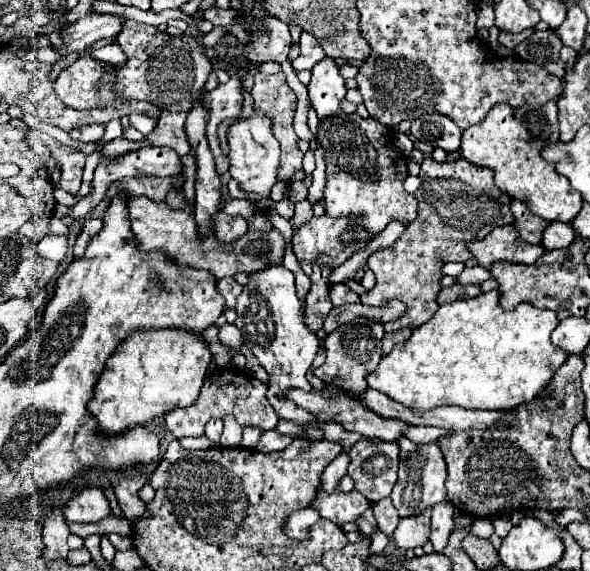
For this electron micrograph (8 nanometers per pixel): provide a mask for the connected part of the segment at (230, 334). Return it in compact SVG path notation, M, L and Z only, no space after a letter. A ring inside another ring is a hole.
M221 327L219 329L219 341L227 347L227 349L241 349L245 345L241 331L237 327Z

